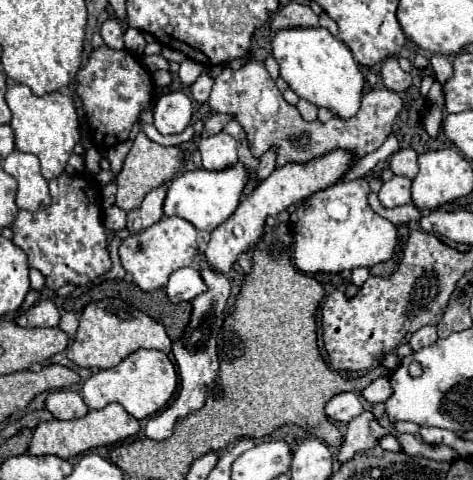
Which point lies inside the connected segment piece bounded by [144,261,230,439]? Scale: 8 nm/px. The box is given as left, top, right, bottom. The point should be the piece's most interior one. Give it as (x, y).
(195, 352)

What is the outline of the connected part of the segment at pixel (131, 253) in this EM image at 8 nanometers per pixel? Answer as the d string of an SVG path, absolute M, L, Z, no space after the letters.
M162 217L152 227L130 235L120 245L122 267L132 275L142 291L154 291L168 283L168 277L182 267L188 267L198 253L198 229L182 217Z

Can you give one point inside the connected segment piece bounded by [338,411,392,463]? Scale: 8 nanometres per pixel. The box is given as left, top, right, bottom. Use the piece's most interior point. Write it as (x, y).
(363, 432)

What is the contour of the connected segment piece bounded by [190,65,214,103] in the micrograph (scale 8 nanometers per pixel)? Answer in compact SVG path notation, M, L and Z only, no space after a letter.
M204 65L204 71L200 73L200 77L198 77L198 79L194 81L194 85L190 87L190 89L192 89L192 99L194 99L194 101L200 101L200 103L208 101L208 95L210 95L212 85L214 85L214 79L212 79L212 75L210 75L210 67Z

